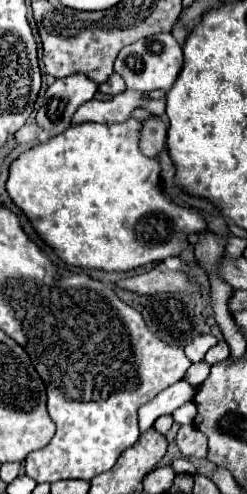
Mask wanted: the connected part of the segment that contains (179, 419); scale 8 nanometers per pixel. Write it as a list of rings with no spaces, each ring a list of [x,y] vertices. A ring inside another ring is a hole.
[[[190,401],[172,412],[174,422],[180,425],[193,424],[196,417],[196,405]]]

